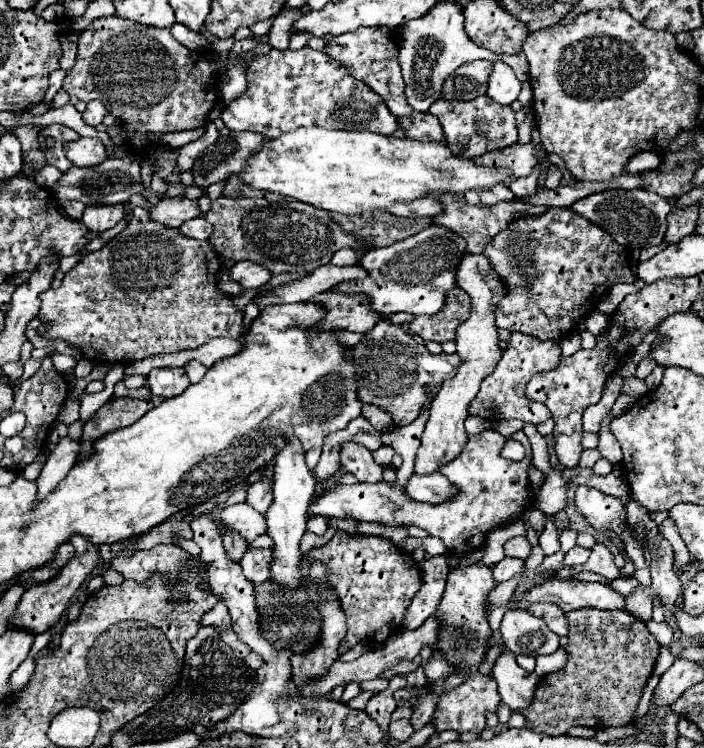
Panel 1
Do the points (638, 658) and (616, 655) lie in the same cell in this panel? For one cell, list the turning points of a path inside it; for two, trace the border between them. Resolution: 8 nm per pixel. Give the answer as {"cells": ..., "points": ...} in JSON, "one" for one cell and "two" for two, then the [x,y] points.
{"cells":"one","points":[[628,661]]}

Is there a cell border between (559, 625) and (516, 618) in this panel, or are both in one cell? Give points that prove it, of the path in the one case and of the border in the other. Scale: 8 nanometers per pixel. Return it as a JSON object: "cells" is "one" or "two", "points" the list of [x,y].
{"cells":"two","points":[[526,610],[529,611],[532,615],[544,619],[544,621],[548,624],[548,627],[554,633],[556,633],[556,635],[559,635],[559,637]]}

